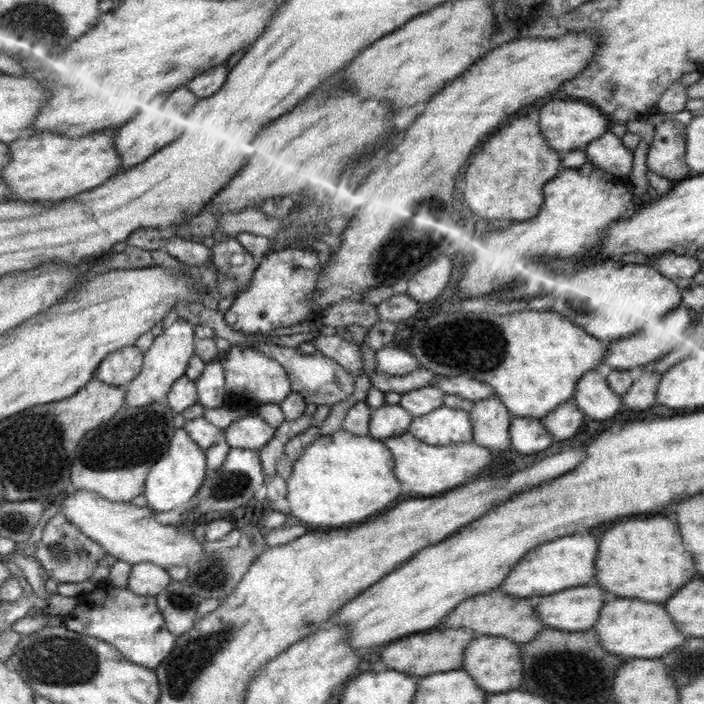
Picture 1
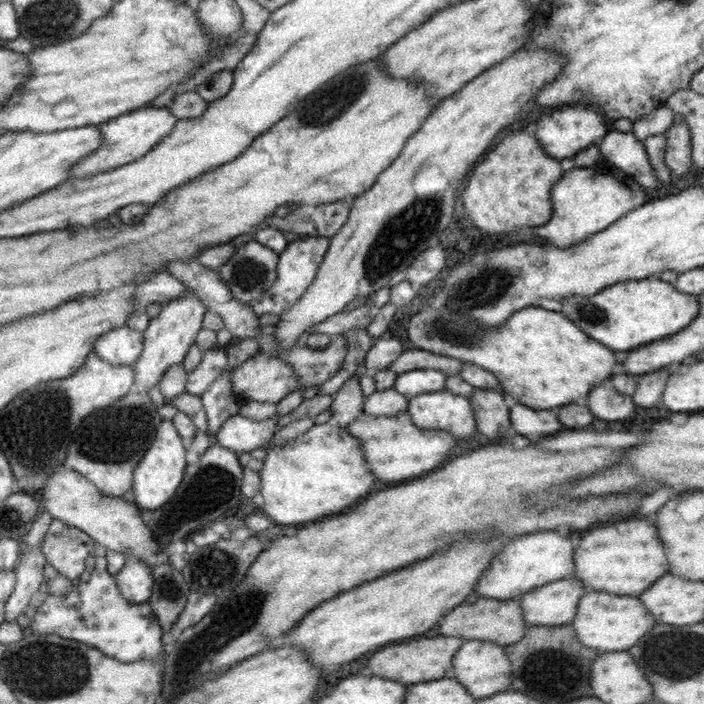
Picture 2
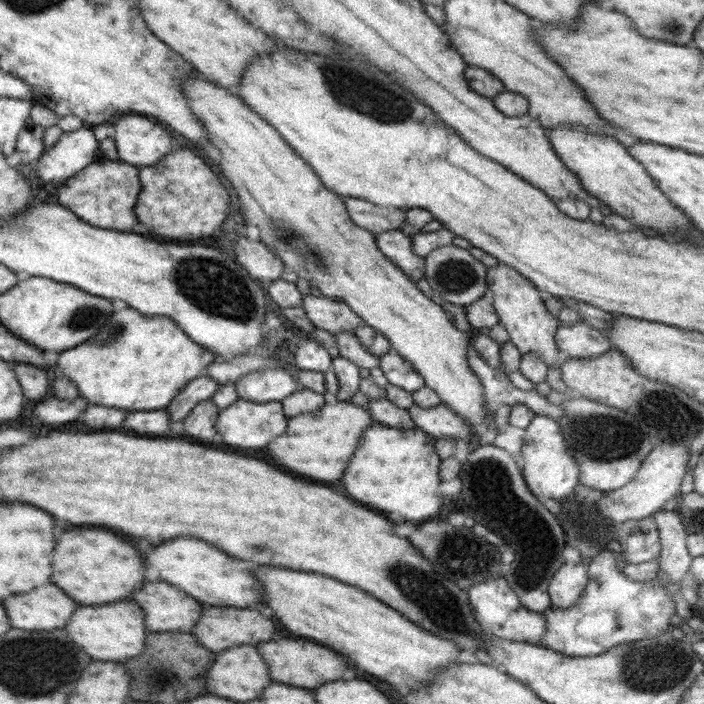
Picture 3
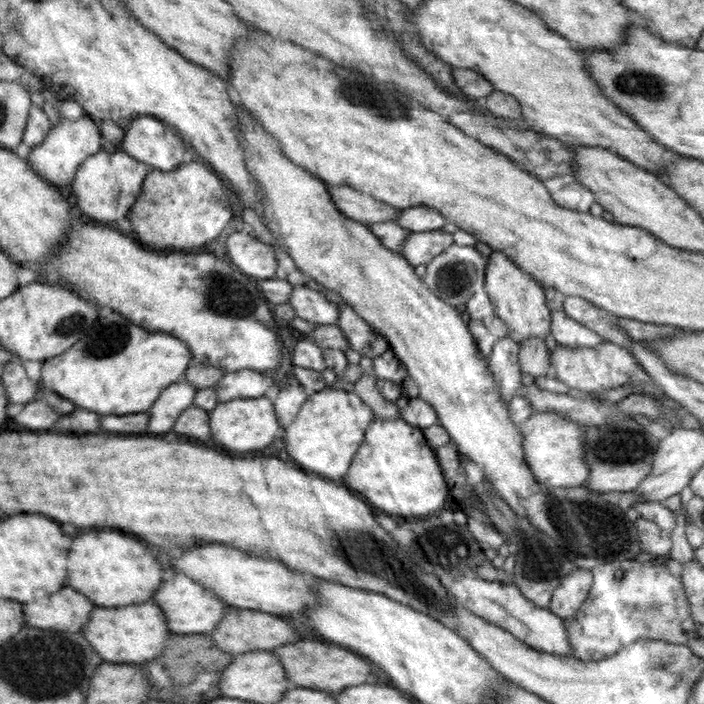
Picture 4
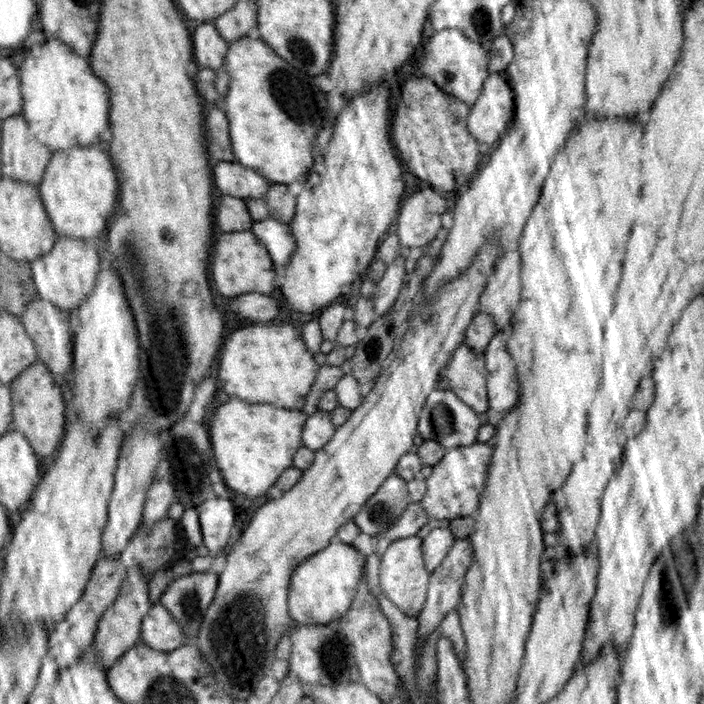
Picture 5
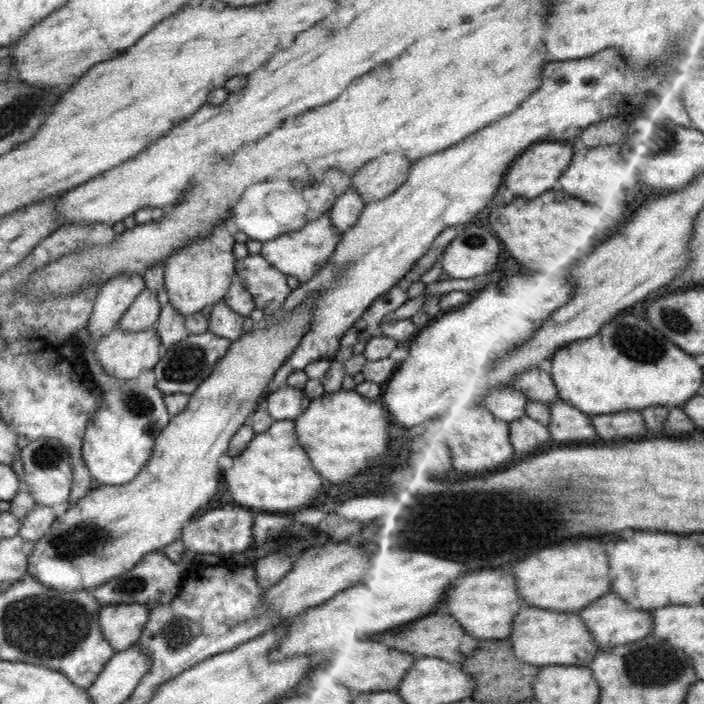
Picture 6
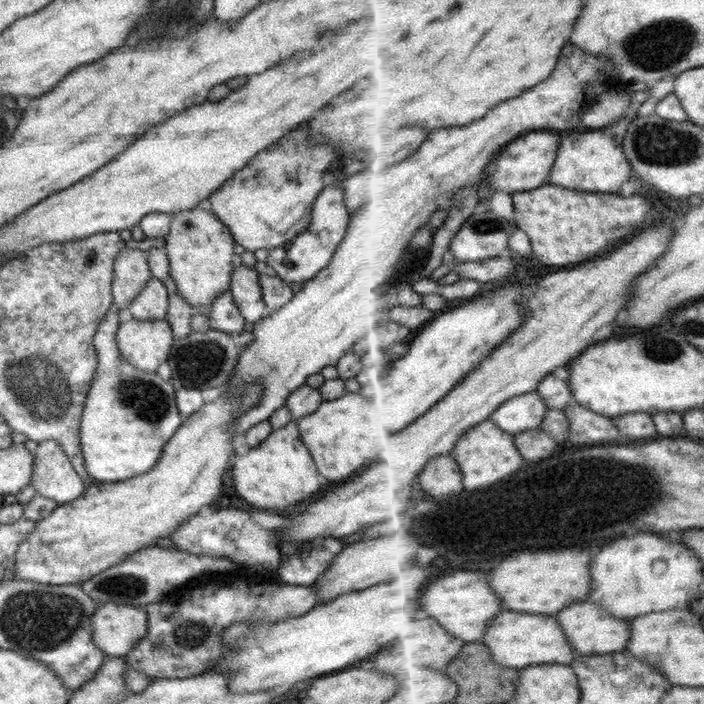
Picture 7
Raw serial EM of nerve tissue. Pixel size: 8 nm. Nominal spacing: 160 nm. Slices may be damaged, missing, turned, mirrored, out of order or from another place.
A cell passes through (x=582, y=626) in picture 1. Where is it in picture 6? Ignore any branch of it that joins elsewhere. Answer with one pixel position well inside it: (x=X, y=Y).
(x=484, y=603)

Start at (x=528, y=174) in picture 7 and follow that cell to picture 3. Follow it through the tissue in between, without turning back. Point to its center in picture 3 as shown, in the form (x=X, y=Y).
(x=138, y=140)

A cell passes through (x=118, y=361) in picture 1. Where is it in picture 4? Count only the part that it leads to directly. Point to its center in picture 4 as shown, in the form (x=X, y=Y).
(x=569, y=333)

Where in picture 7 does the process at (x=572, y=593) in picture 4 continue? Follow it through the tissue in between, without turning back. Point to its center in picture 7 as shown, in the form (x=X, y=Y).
(x=117, y=626)

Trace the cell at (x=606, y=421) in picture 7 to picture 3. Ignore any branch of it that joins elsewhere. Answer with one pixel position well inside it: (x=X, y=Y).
(x=202, y=389)

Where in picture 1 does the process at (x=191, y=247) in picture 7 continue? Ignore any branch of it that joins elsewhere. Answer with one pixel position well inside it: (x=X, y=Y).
(x=166, y=359)

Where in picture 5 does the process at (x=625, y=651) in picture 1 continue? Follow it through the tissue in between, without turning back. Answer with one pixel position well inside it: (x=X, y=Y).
(x=22, y=229)

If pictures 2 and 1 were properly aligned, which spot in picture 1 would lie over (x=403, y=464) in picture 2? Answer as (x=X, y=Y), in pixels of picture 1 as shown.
(x=410, y=478)

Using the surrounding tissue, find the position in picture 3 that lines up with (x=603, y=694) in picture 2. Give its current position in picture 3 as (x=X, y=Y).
(x=100, y=699)

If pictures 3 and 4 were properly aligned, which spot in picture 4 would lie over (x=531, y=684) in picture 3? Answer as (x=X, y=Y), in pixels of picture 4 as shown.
(x=535, y=684)

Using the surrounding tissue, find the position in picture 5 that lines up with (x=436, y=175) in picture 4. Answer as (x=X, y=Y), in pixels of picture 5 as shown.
(x=541, y=384)

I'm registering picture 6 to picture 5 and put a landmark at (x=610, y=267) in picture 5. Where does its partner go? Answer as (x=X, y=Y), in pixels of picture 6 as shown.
(x=365, y=86)

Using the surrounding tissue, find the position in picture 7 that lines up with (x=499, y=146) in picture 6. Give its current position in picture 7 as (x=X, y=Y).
(x=497, y=130)

